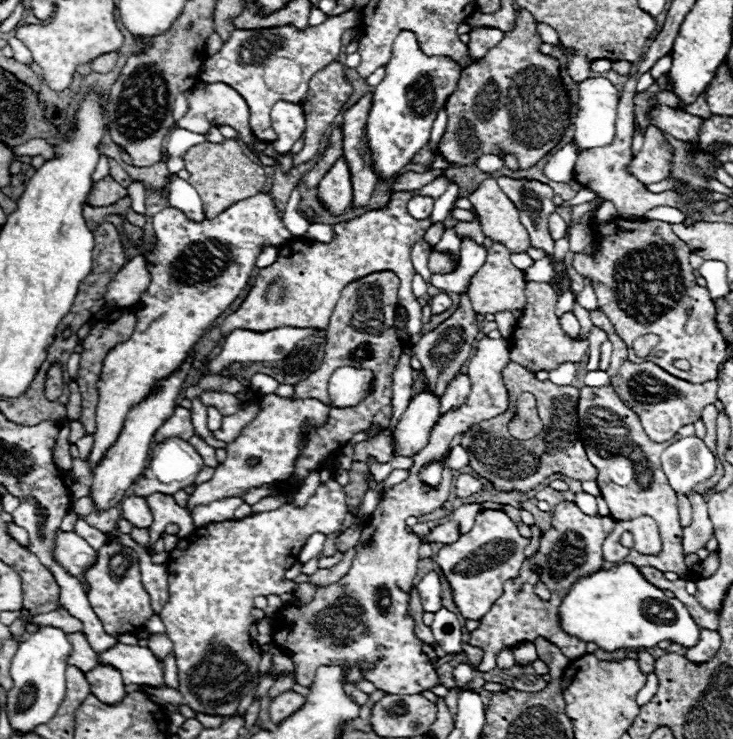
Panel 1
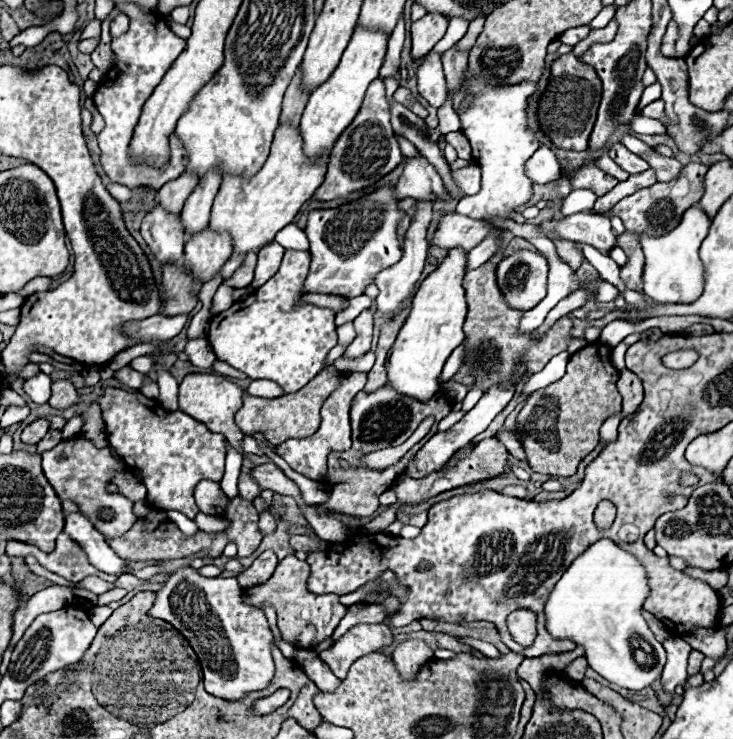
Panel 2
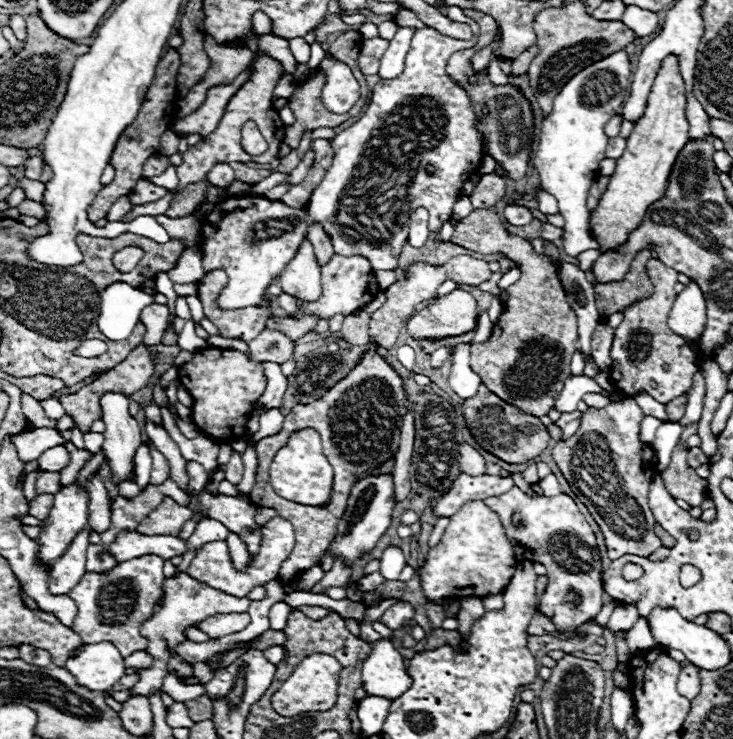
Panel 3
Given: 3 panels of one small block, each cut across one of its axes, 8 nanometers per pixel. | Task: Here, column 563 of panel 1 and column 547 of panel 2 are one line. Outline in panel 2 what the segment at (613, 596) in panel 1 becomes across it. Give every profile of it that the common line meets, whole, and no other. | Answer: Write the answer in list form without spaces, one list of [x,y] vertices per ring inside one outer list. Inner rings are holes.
[[[602,538],[578,556],[556,582],[544,608],[546,628],[554,638],[570,638],[584,646],[590,668],[608,682],[634,692],[644,690],[660,678],[666,662],[666,650],[656,642],[640,614],[646,594],[648,578],[642,564],[612,540]],[[640,640],[650,646],[650,654],[654,656],[654,664],[648,668],[636,662],[636,644]]]

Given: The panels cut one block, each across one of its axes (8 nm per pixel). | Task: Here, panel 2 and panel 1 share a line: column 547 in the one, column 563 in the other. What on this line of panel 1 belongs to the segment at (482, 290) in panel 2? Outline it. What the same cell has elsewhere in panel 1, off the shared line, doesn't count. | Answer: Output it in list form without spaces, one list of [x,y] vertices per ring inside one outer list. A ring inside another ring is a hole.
[[[530,281],[526,282],[526,290],[524,290],[528,302],[526,302],[526,308],[522,312],[522,318],[516,320],[516,326],[512,330],[512,336],[510,336],[510,362],[518,362],[520,366],[526,366],[528,370],[534,370],[534,374],[538,374],[540,370],[554,370],[556,366],[564,364],[564,362],[574,362],[578,364],[582,360],[582,356],[588,352],[588,335],[590,328],[593,326],[590,319],[590,312],[580,306],[577,302],[578,294],[574,294],[575,298],[575,316],[581,325],[581,336],[575,340],[568,338],[564,334],[564,330],[560,328],[560,322],[554,314],[554,308],[556,308],[556,302],[558,302],[558,296],[554,294],[552,286],[550,284],[544,284],[544,282]]]

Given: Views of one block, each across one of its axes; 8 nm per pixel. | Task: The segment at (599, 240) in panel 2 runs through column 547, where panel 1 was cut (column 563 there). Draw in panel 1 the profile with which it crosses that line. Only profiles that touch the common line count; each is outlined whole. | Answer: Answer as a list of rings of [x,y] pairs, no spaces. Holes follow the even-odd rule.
[[[556,212],[550,214],[548,226],[550,226],[550,234],[552,234],[554,240],[560,240],[560,238],[564,236],[564,232],[566,232],[566,222],[564,222]]]

